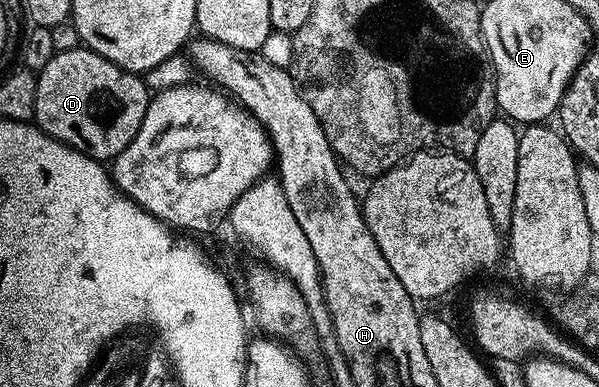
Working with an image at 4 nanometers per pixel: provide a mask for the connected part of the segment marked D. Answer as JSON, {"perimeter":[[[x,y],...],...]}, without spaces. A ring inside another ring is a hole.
{"perimeter":[[[32,24],[20,40],[25,69],[39,70],[36,77],[35,123],[48,136],[101,162],[115,161],[138,134],[150,99],[145,77],[127,72],[86,47],[56,52],[51,28]]]}

